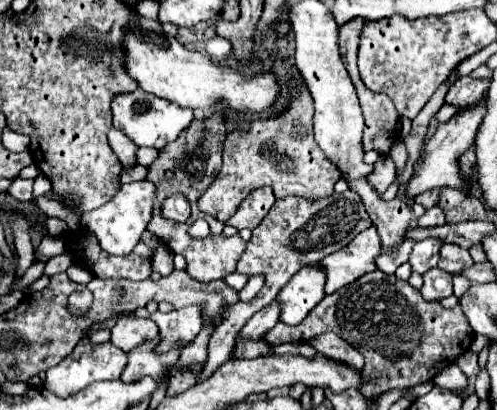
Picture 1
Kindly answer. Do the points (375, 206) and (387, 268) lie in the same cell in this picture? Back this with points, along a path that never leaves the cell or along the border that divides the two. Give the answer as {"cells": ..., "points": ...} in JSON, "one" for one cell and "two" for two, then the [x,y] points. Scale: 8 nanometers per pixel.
{"cells":"two","points":[[383,251],[390,251],[391,249],[396,248],[400,243],[403,242],[403,239]]}

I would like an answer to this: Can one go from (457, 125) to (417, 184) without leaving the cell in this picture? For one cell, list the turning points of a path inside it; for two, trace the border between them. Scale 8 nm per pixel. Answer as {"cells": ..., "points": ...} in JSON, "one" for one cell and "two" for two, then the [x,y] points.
{"cells":"one","points":[[439,156]]}

